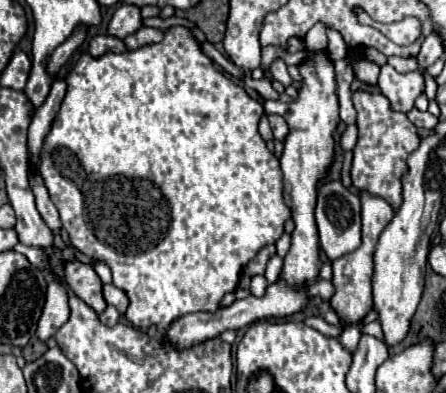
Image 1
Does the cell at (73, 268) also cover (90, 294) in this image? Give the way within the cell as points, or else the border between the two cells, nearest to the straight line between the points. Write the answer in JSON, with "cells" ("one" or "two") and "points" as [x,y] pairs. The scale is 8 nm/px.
{"cells":"one","points":[[70,275],[79,289]]}

